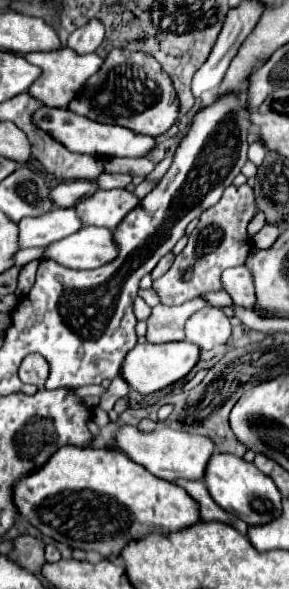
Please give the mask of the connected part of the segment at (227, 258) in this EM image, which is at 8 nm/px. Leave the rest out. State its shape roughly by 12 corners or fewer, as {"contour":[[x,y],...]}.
{"contour":[[249,185],[201,213],[153,289],[183,305],[243,265],[255,215]]}

